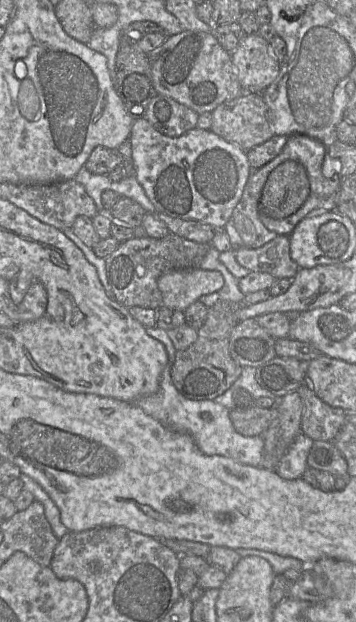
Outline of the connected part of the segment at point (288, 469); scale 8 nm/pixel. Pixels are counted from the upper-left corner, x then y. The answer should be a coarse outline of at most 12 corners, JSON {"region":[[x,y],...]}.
{"region":[[300,433],[275,472],[286,480],[301,478],[313,442]]}

